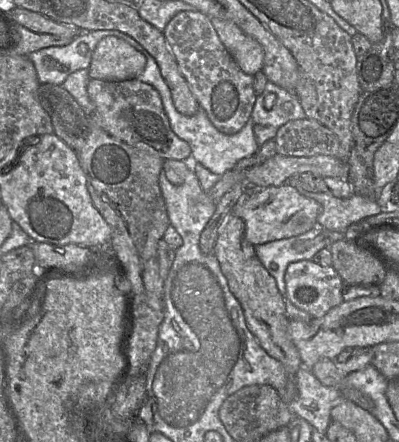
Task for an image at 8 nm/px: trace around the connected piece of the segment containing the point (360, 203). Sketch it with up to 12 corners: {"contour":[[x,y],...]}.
{"contour":[[295,189],[319,203],[317,226],[345,233],[383,211],[376,197],[341,199]]}

